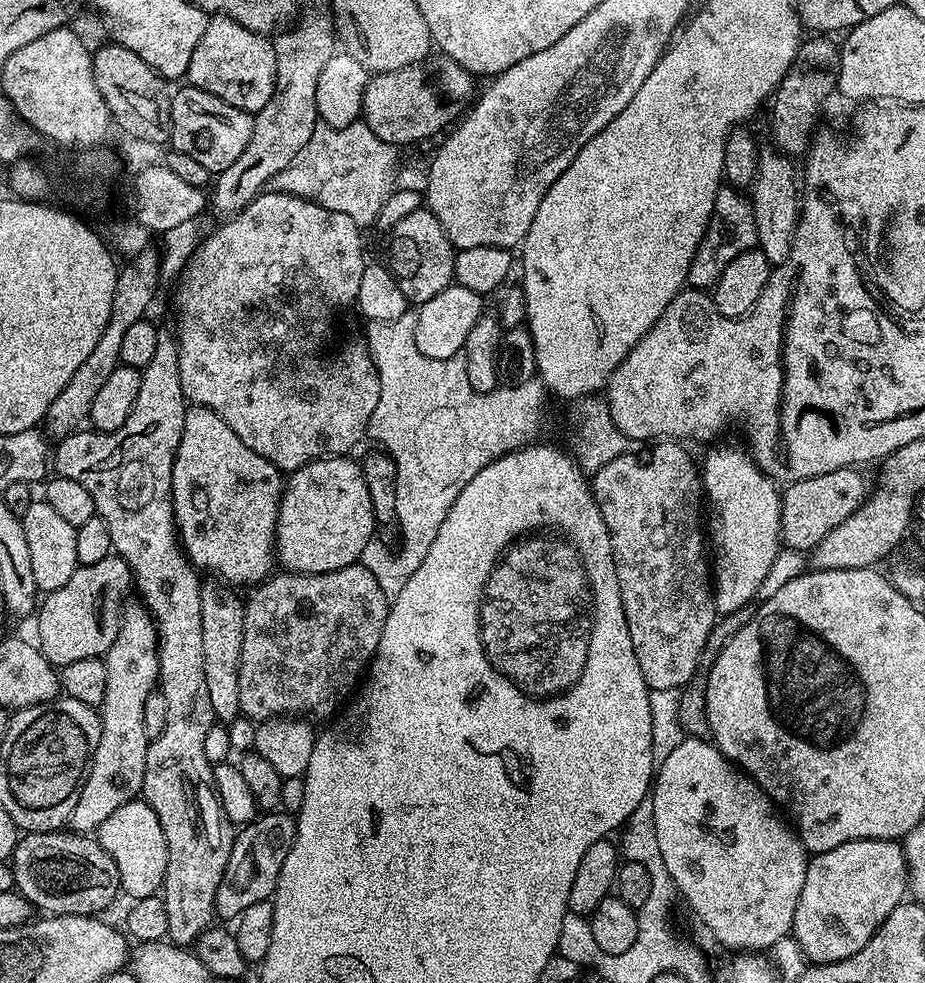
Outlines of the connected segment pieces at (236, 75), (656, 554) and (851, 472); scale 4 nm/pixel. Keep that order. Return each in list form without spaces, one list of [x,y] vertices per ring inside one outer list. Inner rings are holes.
[[[213,15],[202,33],[198,46],[194,46],[194,58],[190,58],[186,80],[191,87],[209,92],[214,98],[220,98],[222,102],[238,110],[253,114],[260,112],[266,106],[266,102],[270,102],[276,85],[276,50],[273,41],[257,32],[246,30],[228,16]]]
[[[671,438],[661,439],[659,442],[649,443],[647,446],[641,447],[644,448],[640,453],[636,453],[636,450],[629,450],[626,454],[622,454],[618,458],[614,458],[614,462],[606,462],[606,466],[602,466],[597,470],[596,473],[591,477],[590,483],[592,486],[592,496],[598,502],[598,510],[602,510],[602,518],[606,522],[606,530],[610,534],[612,539],[612,553],[614,554],[614,570],[618,574],[618,586],[620,587],[620,593],[622,594],[622,610],[626,614],[626,626],[630,630],[630,640],[633,643],[635,658],[638,660],[639,670],[642,671],[643,680],[649,686],[650,690],[654,689],[674,689],[683,687],[683,684],[693,676],[693,672],[697,666],[697,660],[701,656],[701,651],[705,646],[706,638],[710,638],[710,630],[718,619],[718,613],[716,611],[716,602],[714,599],[714,584],[710,579],[710,556],[706,551],[706,532],[700,529],[700,504],[702,508],[702,501],[705,499],[704,495],[704,485],[702,483],[702,472],[698,467],[697,461],[696,464],[692,461],[692,456],[687,452],[685,445],[683,443],[677,442]]]
[[[855,467],[835,468],[830,474],[793,479],[780,498],[780,539],[784,548],[807,553],[818,546],[834,526],[842,526],[868,499],[870,480]]]

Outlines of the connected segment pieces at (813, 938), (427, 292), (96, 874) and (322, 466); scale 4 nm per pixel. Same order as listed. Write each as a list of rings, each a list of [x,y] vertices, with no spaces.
[[[897,841],[842,842],[842,846],[815,853],[809,859],[790,935],[812,964],[850,958],[870,942],[894,906],[905,903],[907,892],[908,863]]]
[[[421,206],[417,212],[406,214],[402,222],[390,229],[388,240],[388,260],[386,267],[398,282],[402,294],[413,305],[419,306],[434,298],[442,290],[453,283],[455,274],[456,252],[453,249],[446,230],[438,222],[438,218],[427,207]]]
[[[30,832],[16,843],[10,865],[15,891],[28,899],[33,909],[58,916],[96,916],[121,895],[118,866],[102,850],[99,839],[88,834]]]
[[[348,456],[312,460],[287,477],[276,520],[274,556],[279,567],[290,572],[322,574],[342,570],[359,561],[377,528],[363,467]]]

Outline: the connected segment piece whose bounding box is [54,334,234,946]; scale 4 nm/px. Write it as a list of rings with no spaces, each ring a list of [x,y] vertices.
[[[161,334],[154,358],[150,358],[140,373],[140,389],[138,398],[134,398],[130,418],[126,418],[126,422],[122,422],[122,426],[113,432],[77,430],[63,437],[57,443],[60,445],[54,448],[54,472],[55,475],[70,478],[70,482],[78,482],[78,486],[83,486],[90,493],[90,498],[94,498],[96,515],[106,522],[106,530],[110,530],[113,553],[128,563],[135,587],[140,587],[145,600],[143,603],[156,621],[160,649],[158,691],[166,698],[166,726],[162,726],[162,734],[158,734],[158,738],[148,745],[142,798],[150,810],[158,814],[158,822],[162,822],[168,843],[166,878],[162,889],[170,921],[167,939],[181,946],[192,946],[216,916],[216,895],[226,862],[230,862],[234,825],[222,810],[216,785],[212,783],[213,765],[206,758],[206,730],[210,730],[217,719],[211,708],[206,670],[203,669],[202,580],[196,577],[199,576],[197,569],[192,567],[178,543],[176,515],[172,509],[172,471],[178,442],[184,433],[185,411],[186,401],[178,374],[178,346],[171,335]]]

